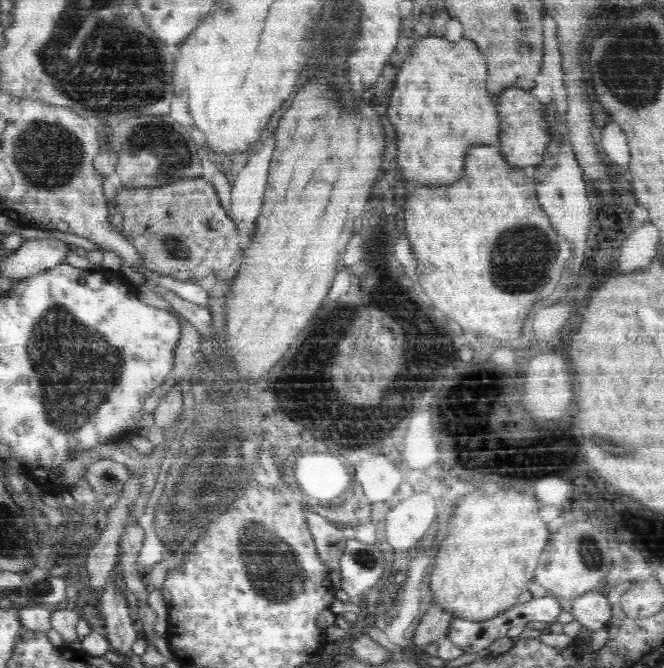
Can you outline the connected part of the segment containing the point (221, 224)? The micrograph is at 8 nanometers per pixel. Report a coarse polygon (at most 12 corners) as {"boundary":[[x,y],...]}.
{"boundary":[[204,180],[123,186],[144,267],[218,279],[240,234]]}

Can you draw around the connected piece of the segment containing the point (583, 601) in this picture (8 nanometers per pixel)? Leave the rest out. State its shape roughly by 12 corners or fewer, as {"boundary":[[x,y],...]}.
{"boundary":[[600,589],[572,600],[574,620],[588,631],[591,634],[612,616],[608,596]]}

